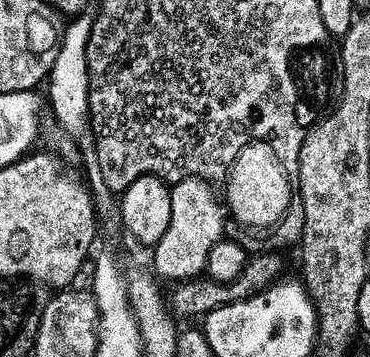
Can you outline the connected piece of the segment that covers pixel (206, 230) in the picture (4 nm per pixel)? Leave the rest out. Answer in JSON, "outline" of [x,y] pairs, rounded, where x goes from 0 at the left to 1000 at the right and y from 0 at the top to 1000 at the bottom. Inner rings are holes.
{"outline":[[[538,499],[476,513],[465,524],[468,597],[457,647],[435,683],[419,692],[422,770],[432,782],[468,787],[486,796],[522,782],[535,782],[559,754],[562,723],[589,681],[605,669],[605,616],[614,608],[600,569],[589,566],[562,510]]]}

